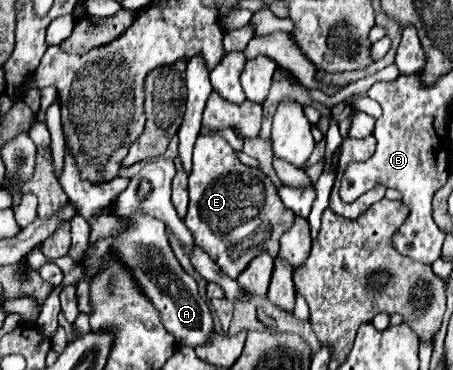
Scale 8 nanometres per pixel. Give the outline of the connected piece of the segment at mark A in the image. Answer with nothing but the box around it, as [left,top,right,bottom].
[83,217,215,347]

